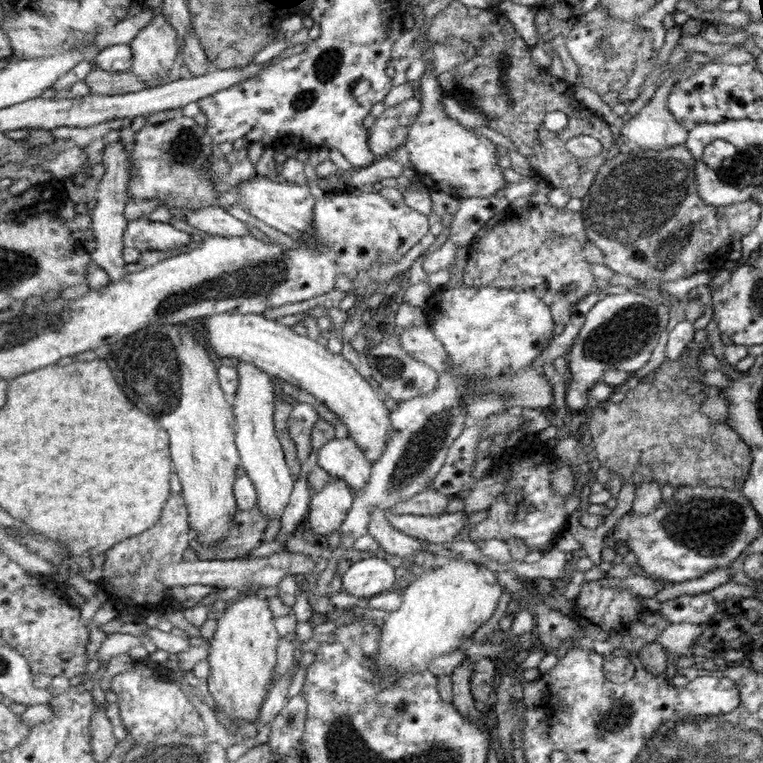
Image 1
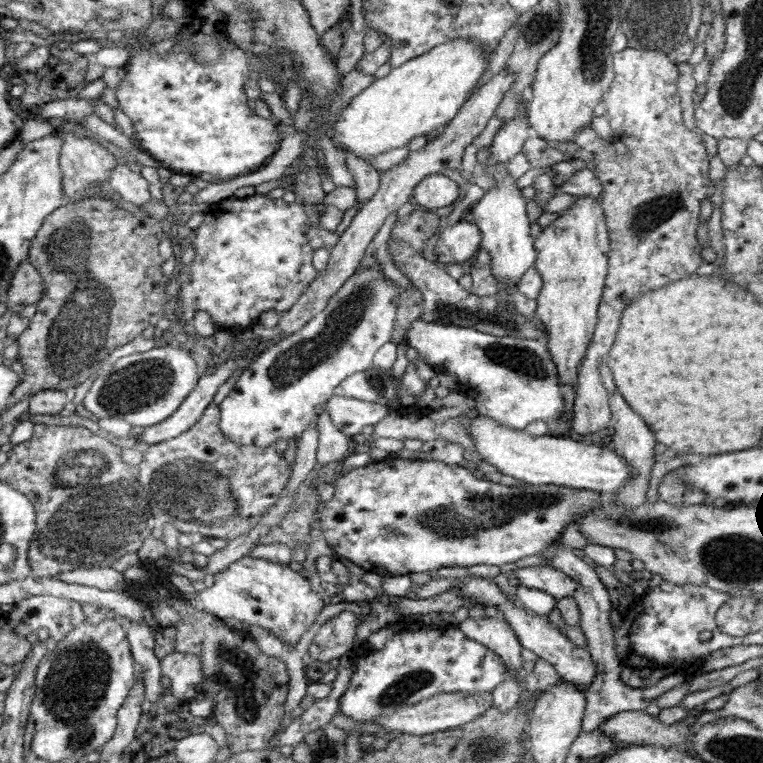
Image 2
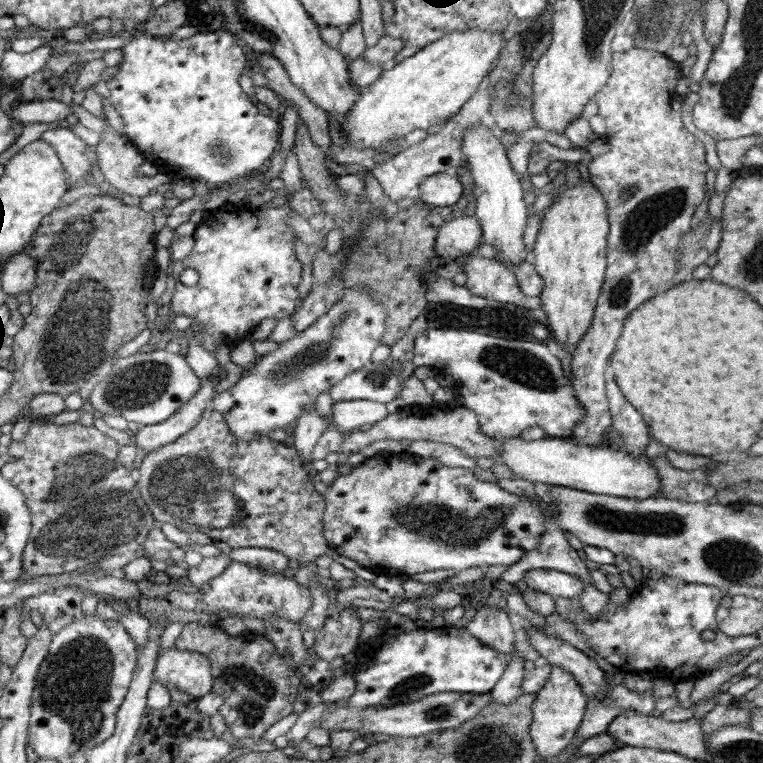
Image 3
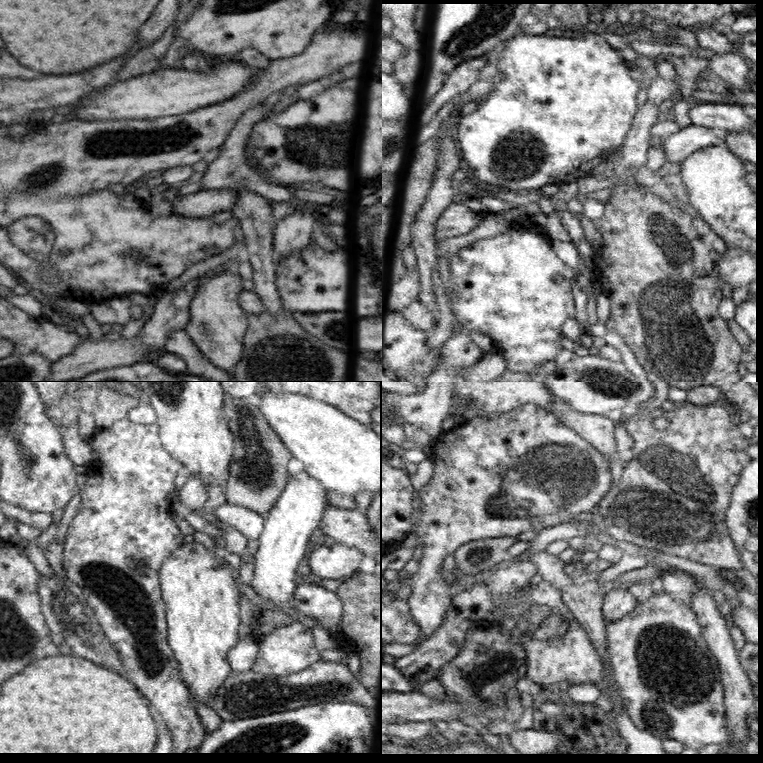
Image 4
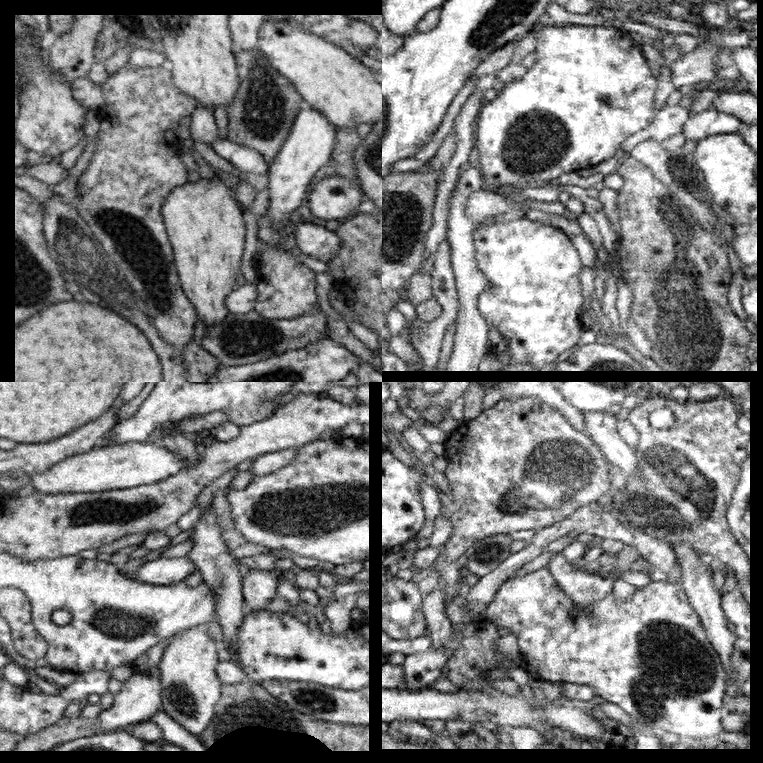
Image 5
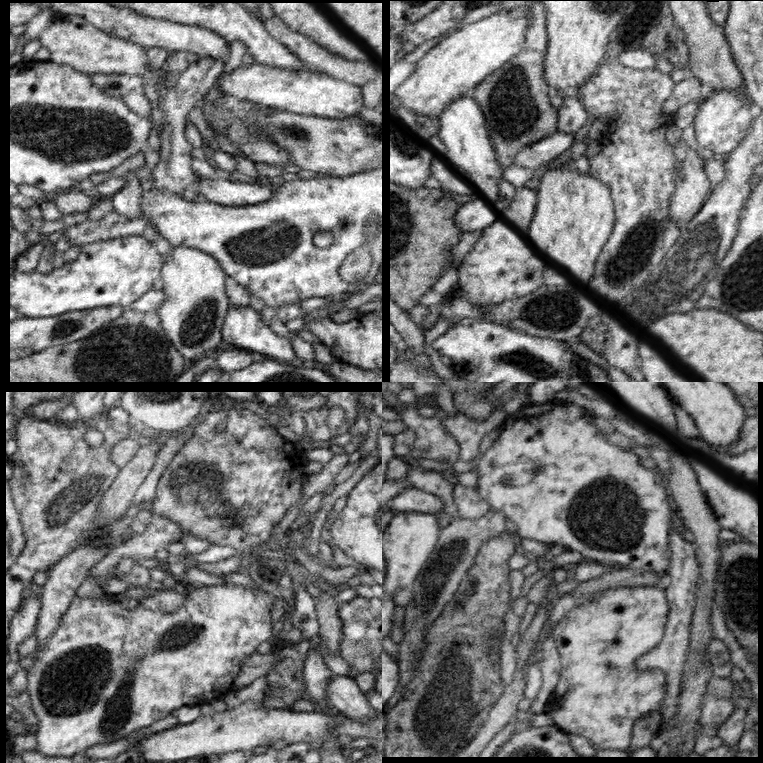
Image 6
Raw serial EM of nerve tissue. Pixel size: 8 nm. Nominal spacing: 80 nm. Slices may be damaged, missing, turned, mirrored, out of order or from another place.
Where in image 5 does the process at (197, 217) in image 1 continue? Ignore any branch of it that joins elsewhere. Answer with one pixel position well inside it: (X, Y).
(163, 571)

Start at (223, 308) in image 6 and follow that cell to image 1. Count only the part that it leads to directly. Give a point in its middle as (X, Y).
(154, 52)

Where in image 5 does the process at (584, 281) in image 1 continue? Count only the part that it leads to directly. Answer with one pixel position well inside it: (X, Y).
(511, 470)

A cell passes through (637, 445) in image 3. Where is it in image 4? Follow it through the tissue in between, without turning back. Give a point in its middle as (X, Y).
(167, 10)

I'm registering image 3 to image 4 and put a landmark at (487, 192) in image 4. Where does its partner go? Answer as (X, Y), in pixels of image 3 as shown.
(253, 190)

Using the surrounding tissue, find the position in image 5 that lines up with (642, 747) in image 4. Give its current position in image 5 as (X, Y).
(641, 743)

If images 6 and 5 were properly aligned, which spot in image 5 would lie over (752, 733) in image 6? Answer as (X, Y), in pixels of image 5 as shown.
(392, 363)

